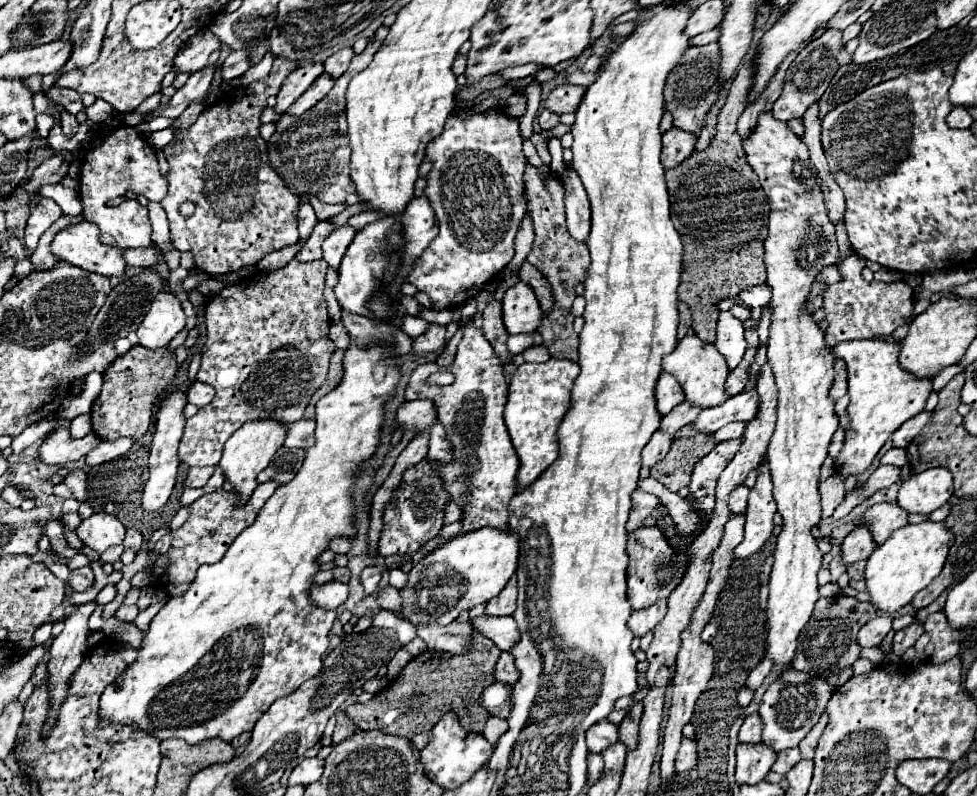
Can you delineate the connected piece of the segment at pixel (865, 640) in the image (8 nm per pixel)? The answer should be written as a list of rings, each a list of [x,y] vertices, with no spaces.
[[[876,616],[860,628],[856,642],[858,642],[858,646],[862,644],[862,648],[864,646],[878,646],[884,640],[884,636],[890,632],[890,628],[892,628],[890,616]]]

